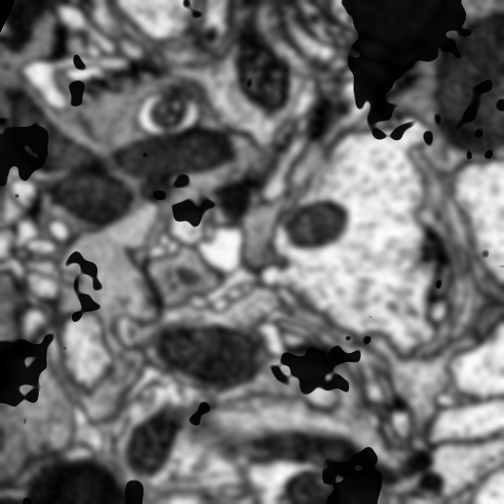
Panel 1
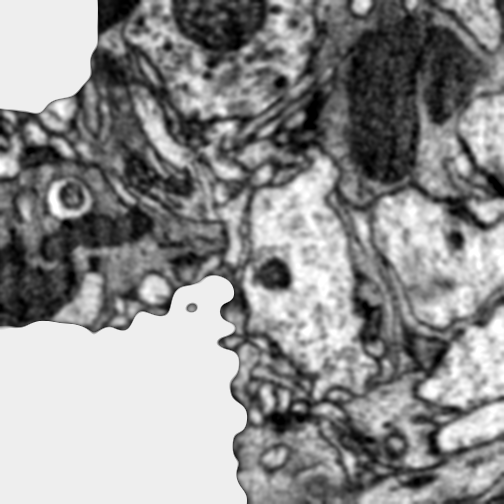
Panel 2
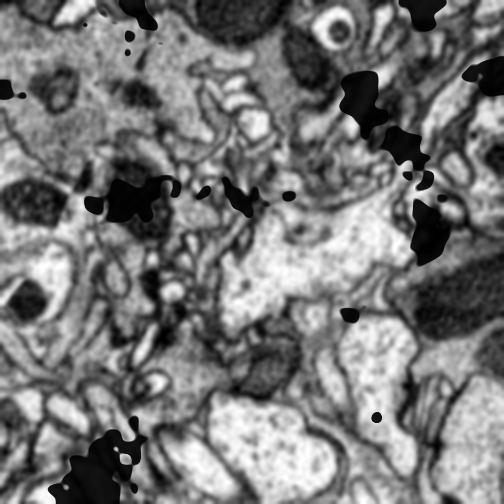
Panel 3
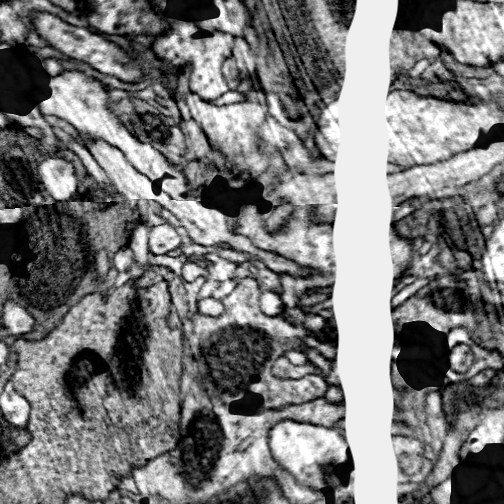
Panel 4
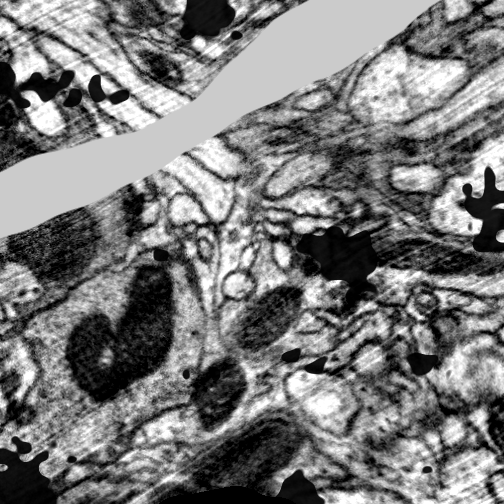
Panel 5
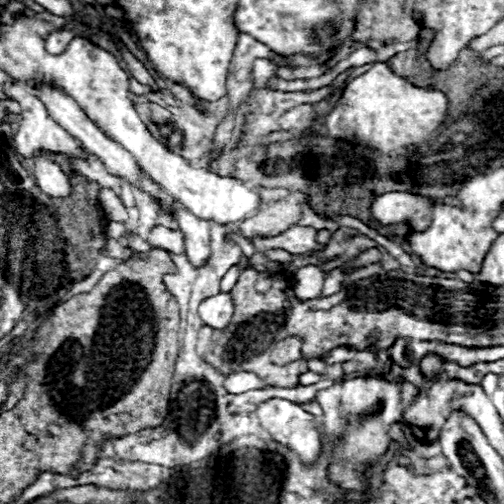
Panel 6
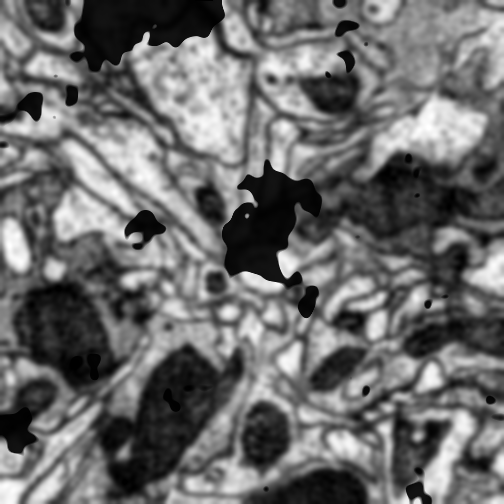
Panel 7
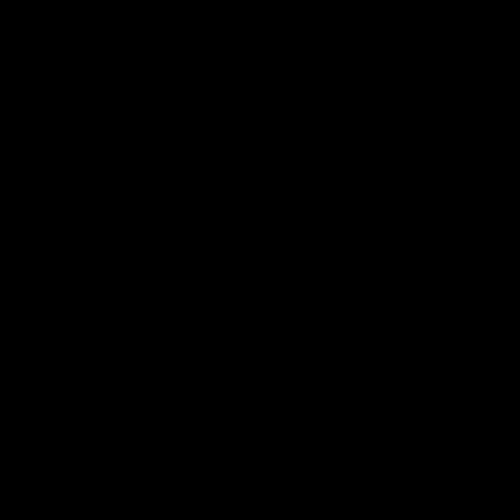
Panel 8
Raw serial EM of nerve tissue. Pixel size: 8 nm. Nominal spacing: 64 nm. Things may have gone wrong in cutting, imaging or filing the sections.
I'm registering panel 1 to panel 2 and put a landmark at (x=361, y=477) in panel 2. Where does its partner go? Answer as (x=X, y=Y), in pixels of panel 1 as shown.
(x=389, y=447)

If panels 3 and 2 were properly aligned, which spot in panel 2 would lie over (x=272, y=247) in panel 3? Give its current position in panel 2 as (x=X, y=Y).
(x=289, y=301)

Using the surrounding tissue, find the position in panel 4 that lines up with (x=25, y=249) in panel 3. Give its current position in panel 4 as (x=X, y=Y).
(x=243, y=467)

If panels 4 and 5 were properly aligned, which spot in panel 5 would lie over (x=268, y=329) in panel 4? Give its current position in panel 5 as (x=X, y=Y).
(x=287, y=292)

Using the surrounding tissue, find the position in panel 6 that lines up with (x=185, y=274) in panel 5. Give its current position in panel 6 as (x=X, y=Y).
(x=157, y=295)

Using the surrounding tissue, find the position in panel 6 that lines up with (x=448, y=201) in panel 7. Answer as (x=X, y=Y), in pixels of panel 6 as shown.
(x=402, y=170)

